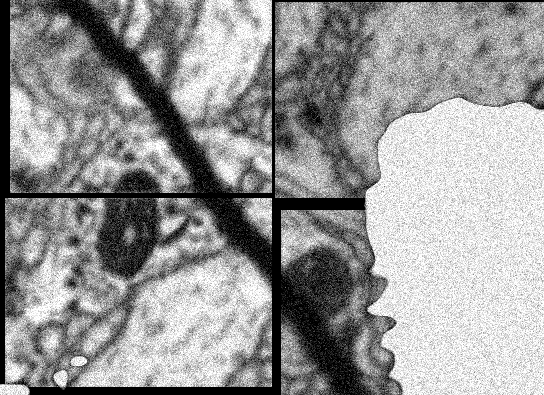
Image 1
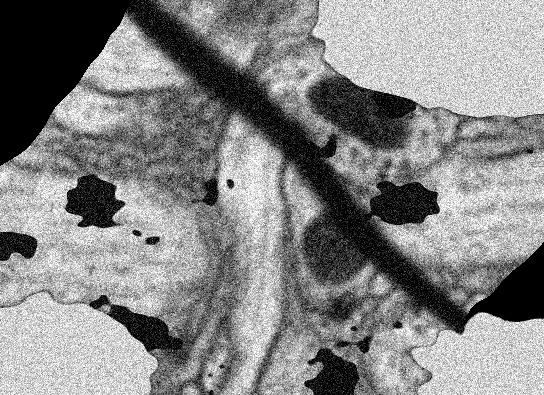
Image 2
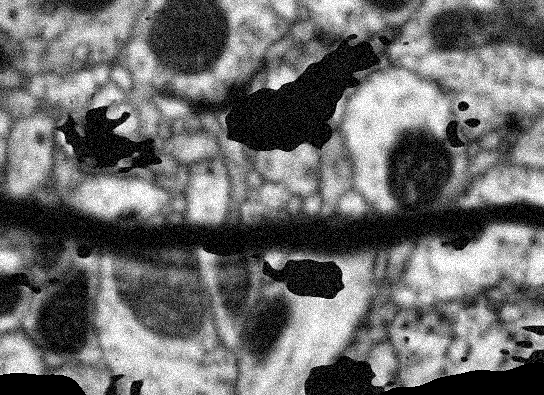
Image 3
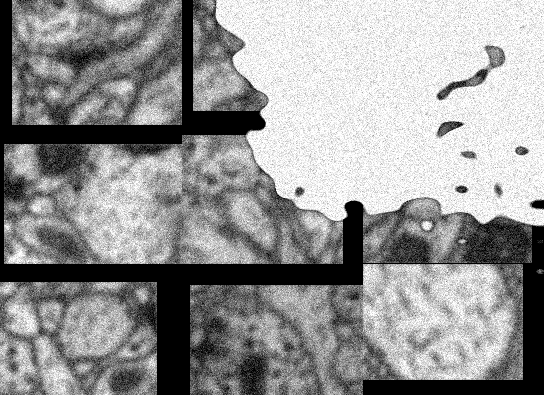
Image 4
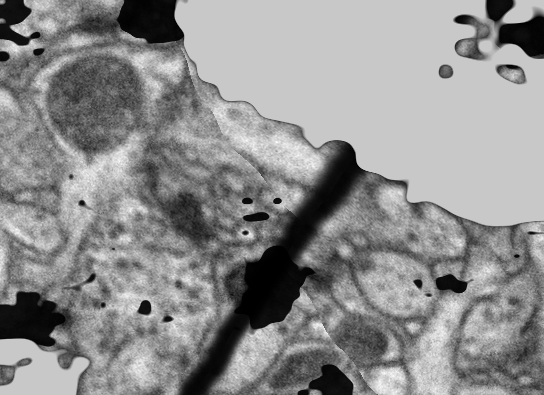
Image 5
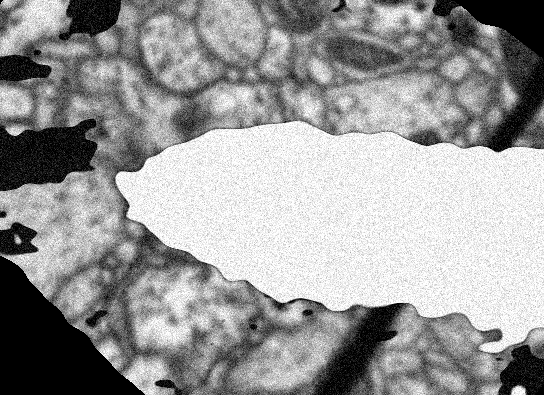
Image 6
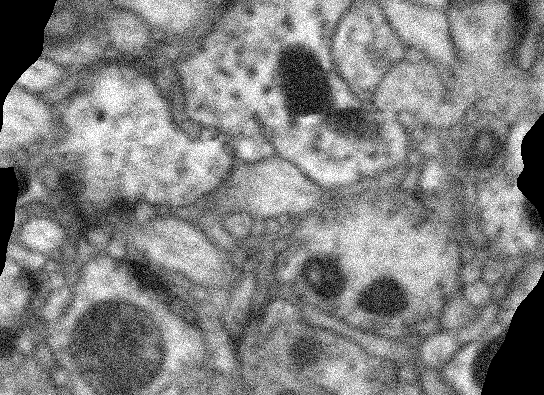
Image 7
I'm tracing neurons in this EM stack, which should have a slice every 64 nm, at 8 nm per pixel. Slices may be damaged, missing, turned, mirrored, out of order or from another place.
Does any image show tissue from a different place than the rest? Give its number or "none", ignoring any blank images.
3

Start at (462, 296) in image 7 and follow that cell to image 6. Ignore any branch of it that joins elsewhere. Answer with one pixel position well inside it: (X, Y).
(472, 91)

